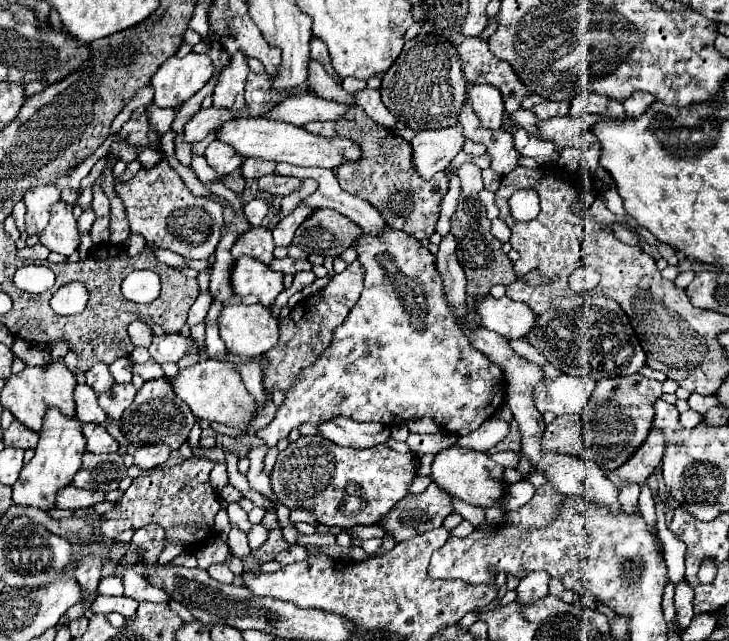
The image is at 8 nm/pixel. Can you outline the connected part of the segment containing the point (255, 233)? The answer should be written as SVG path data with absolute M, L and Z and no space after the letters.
M253 228L235 242L231 254L233 254L233 258L249 256L249 258L255 258L269 266L269 262L273 260L273 248L275 248L275 244L273 244L271 232L267 228Z

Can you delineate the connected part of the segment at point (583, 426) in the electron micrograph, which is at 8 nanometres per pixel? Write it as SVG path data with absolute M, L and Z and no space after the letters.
M641 374L603 378L597 382L591 400L581 414L557 416L545 430L543 448L569 456L581 456L601 464L603 470L615 470L629 460L629 456L645 442L655 416L655 402L661 398L661 382L649 380Z

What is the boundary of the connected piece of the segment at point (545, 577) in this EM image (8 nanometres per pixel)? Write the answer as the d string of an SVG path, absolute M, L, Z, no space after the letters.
M537 570L533 574L527 574L517 586L517 600L521 604L531 604L533 600L539 600L539 598L547 596L549 578L551 576L545 570Z

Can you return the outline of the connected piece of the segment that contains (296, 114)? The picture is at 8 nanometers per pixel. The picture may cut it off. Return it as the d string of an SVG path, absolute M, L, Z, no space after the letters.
M309 92L309 94L301 94L301 96L297 94L297 96L283 98L277 106L273 106L273 110L263 114L263 118L279 120L279 122L295 124L295 126L305 126L307 122L313 122L313 120L341 118L347 108L349 106L343 106L343 104L337 104L331 100L323 100L323 98L315 96L313 92Z

